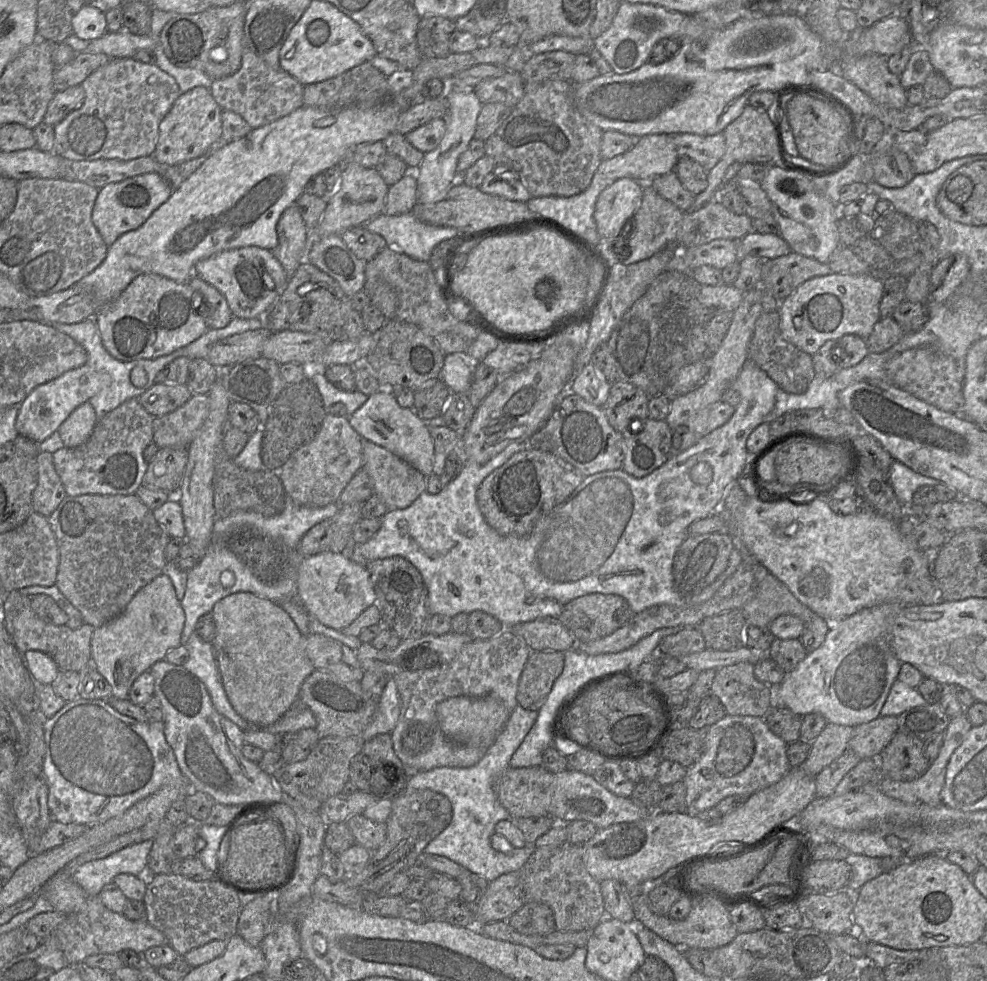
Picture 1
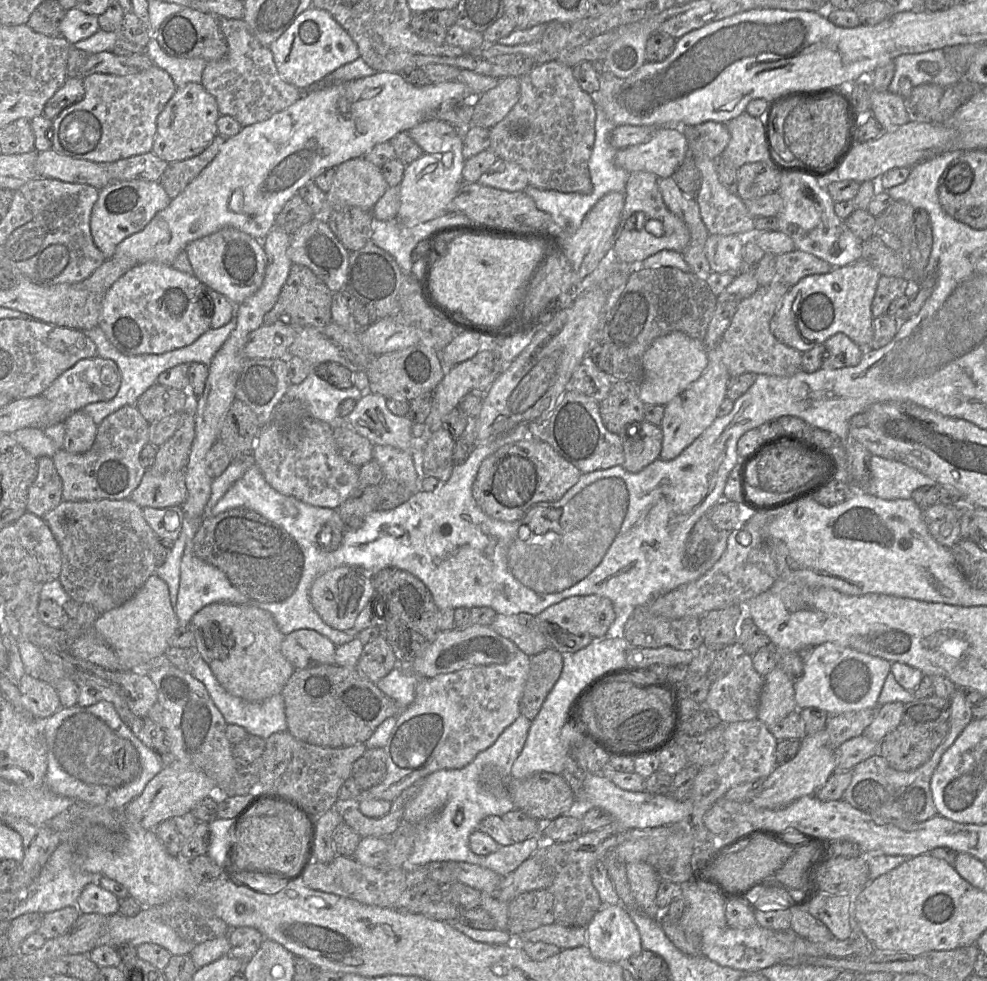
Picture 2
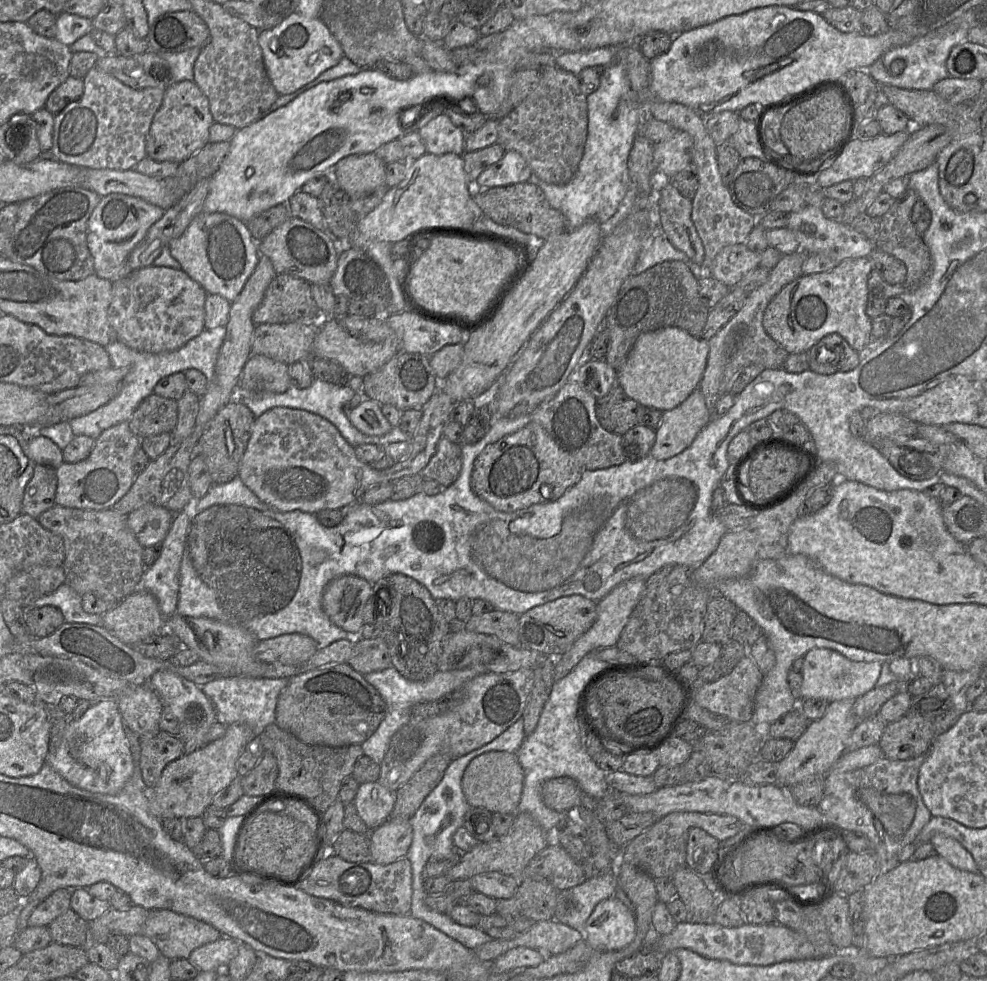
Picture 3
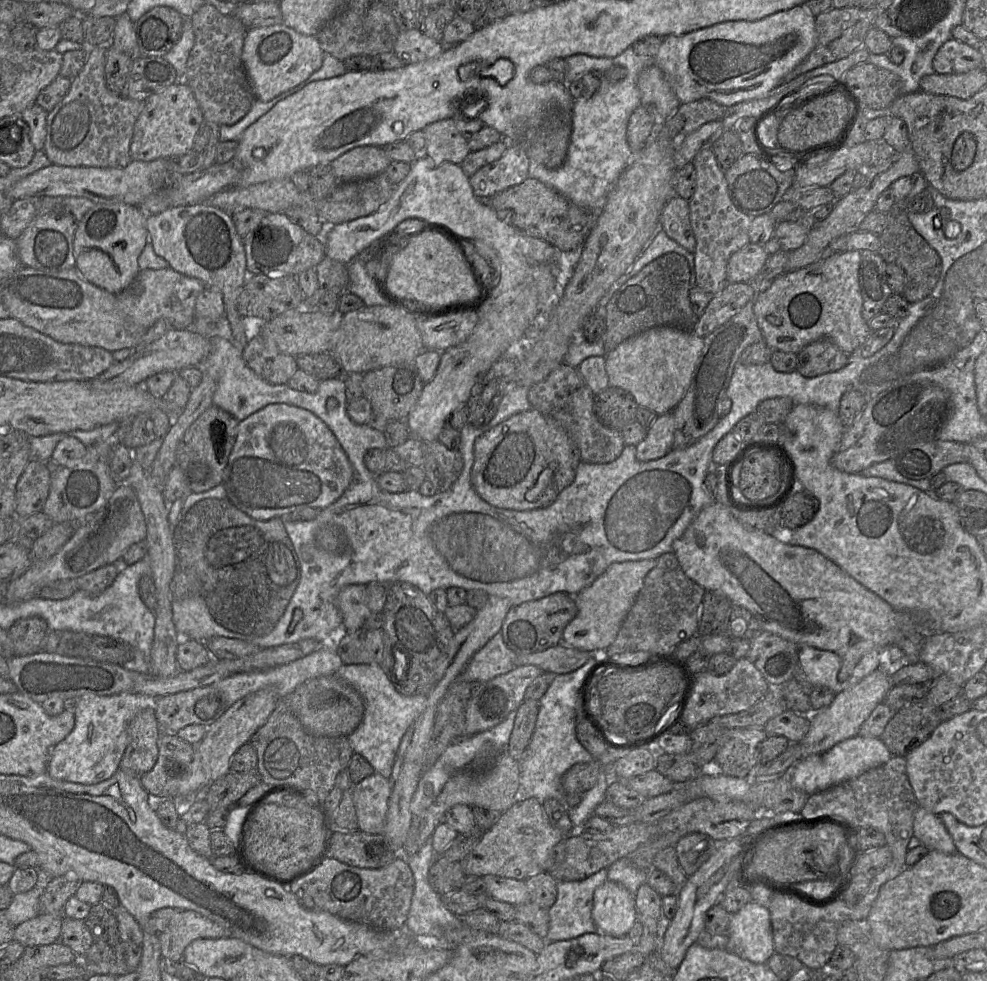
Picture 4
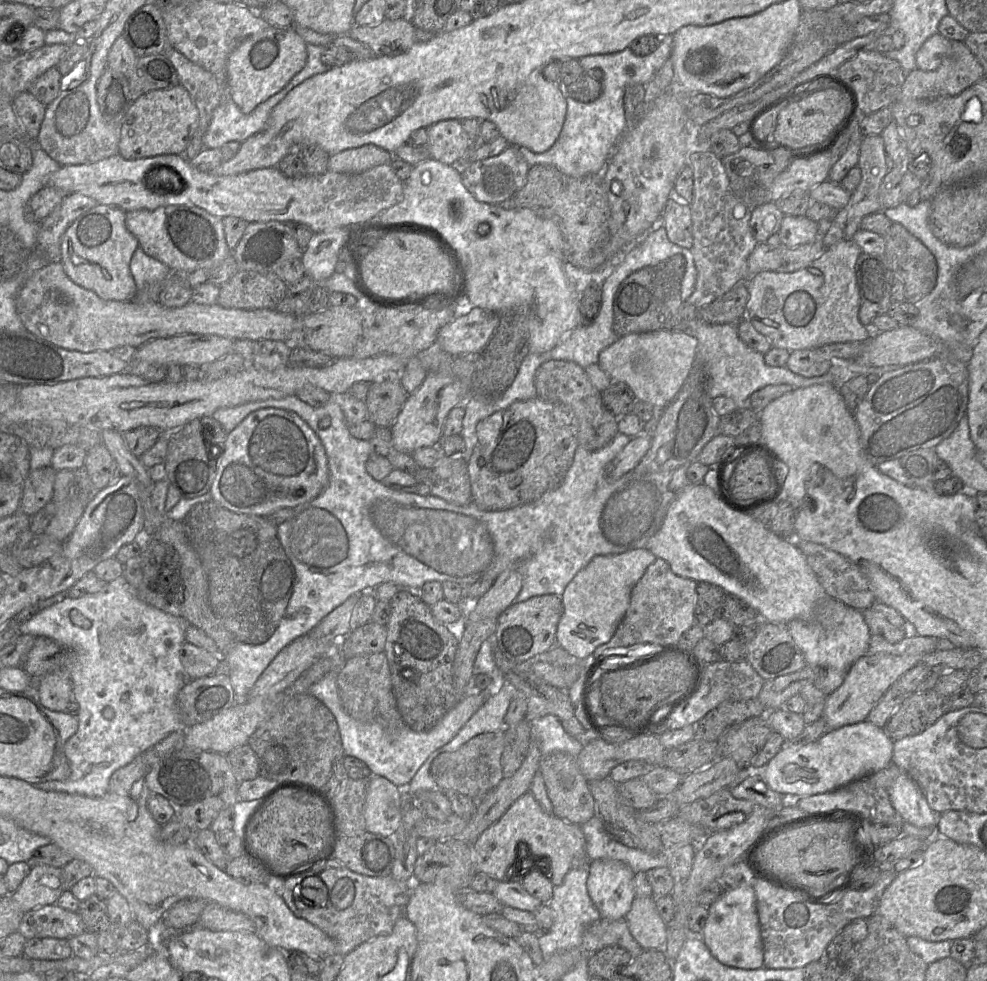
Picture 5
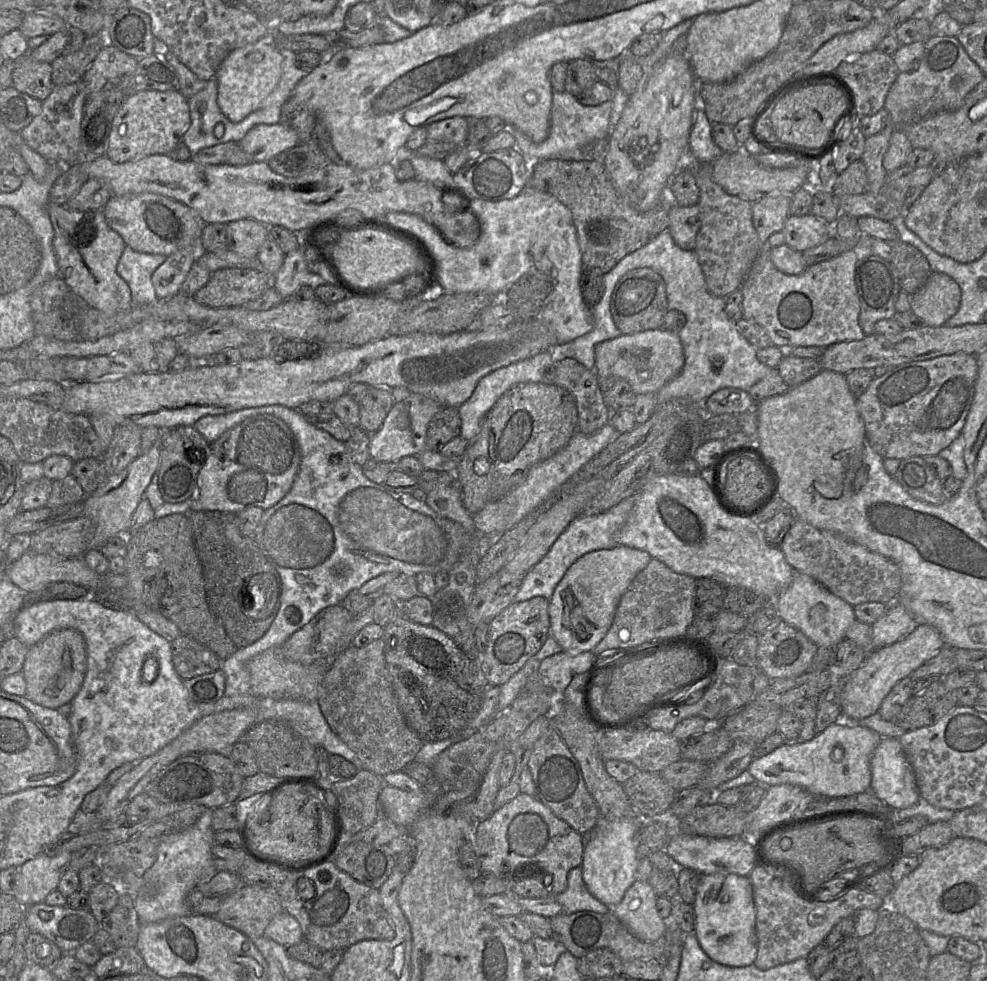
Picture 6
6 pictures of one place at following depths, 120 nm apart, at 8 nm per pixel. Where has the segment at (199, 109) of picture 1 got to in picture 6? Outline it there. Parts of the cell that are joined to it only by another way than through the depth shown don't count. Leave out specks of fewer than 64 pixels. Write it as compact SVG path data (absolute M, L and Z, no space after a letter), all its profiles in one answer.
M180 91L137 92L127 96L118 110L108 137L105 156L115 163L125 163L151 155L168 155L182 141L190 125L189 103Z

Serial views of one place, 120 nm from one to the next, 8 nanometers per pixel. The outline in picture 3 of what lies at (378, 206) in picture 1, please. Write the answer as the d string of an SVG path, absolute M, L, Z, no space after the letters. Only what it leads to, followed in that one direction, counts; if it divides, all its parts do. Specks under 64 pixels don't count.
M375 153L352 154L340 159L330 174L351 198L360 198L386 184L385 165Z

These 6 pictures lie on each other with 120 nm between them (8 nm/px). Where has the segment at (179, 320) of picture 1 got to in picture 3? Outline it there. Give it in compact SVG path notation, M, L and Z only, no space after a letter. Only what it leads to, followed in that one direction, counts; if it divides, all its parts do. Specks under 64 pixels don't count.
M142 267L112 282L108 322L115 339L133 349L155 354L173 351L205 329L206 294L181 268Z

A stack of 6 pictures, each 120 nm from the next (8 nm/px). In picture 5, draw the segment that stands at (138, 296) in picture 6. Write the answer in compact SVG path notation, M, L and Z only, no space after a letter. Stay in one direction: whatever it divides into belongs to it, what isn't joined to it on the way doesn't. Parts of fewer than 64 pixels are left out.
M141 247L133 253L129 268L138 292L162 282L169 273L169 267L166 264L147 255Z

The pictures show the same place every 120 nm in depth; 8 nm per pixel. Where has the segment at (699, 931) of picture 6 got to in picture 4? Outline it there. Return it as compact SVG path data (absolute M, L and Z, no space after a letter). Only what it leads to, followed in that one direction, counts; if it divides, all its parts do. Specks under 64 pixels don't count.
M754 901L731 914L725 934L725 949L752 963L764 964L774 953L768 908Z

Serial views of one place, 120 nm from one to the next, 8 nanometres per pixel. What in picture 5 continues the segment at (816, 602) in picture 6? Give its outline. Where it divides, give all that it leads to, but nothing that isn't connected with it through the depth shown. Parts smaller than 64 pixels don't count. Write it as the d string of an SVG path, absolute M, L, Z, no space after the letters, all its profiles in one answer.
M832 597L821 600L811 620L791 620L788 630L802 651L806 664L812 667L848 669L867 653L871 632L861 611Z

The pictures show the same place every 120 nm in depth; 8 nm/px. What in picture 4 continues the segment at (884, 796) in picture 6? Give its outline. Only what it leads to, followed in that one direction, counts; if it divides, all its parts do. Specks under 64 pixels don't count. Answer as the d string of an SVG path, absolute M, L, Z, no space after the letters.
M919 806L914 814L913 836L930 850L935 849L946 854L957 852L953 839L939 815L935 815Z

